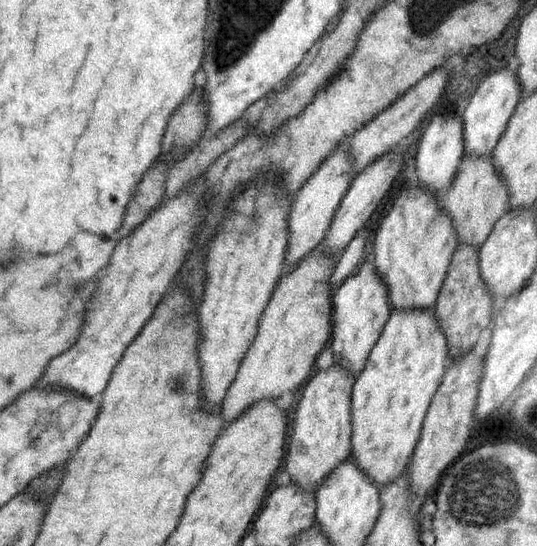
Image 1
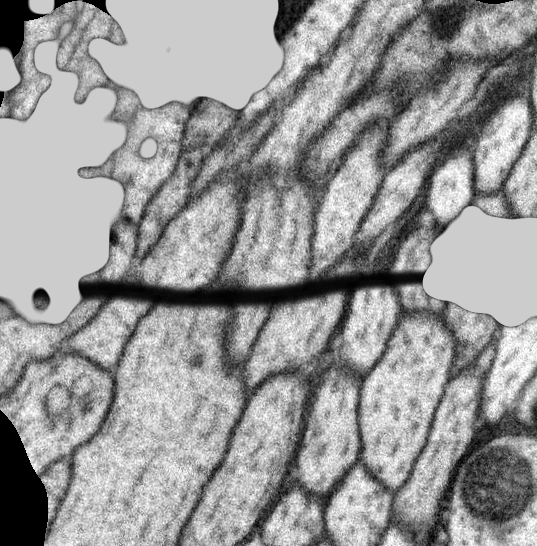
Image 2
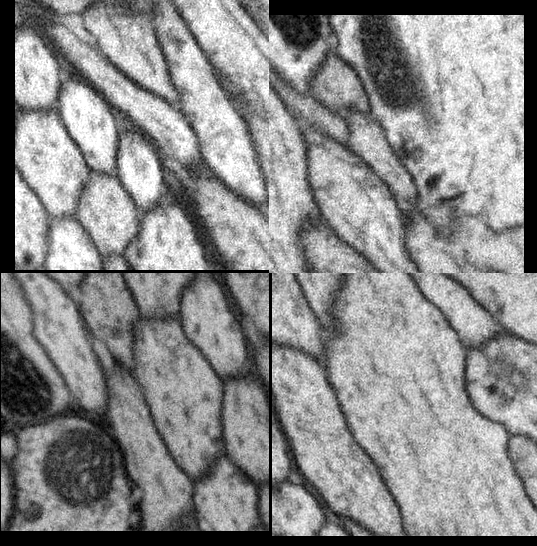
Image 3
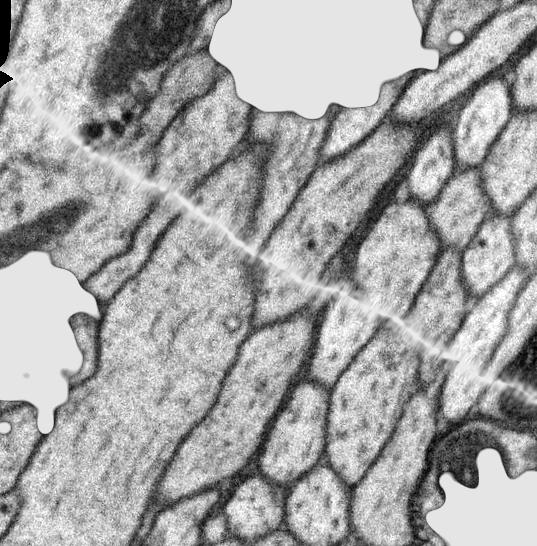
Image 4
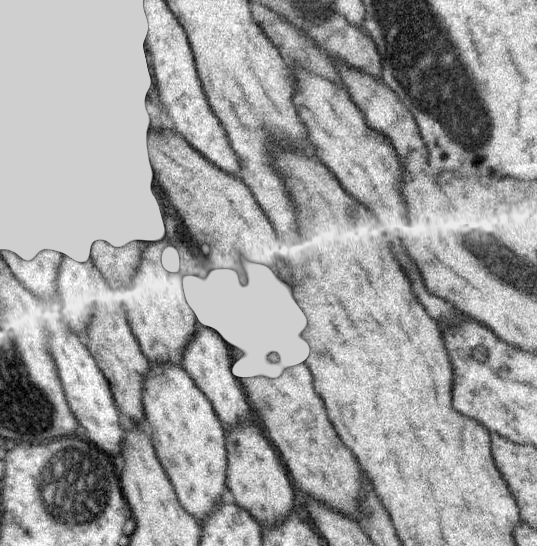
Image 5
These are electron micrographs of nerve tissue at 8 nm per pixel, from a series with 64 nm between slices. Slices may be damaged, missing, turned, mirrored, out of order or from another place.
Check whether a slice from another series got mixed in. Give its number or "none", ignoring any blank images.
none

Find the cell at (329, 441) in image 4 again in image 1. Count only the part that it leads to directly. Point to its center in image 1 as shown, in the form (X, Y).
(389, 400)

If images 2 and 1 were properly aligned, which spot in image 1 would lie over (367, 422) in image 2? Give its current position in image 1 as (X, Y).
(353, 433)

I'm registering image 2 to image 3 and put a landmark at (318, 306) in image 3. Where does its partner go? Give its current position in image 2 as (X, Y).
(259, 311)

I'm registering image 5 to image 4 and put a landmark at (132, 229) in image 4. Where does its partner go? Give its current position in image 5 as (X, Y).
(426, 265)

